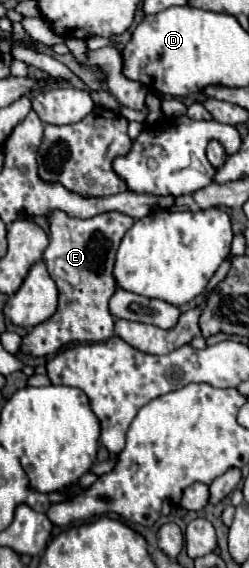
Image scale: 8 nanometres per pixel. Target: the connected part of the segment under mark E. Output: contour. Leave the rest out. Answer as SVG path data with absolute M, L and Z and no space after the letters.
M50 213L50 245L44 251L44 263L50 271L50 277L58 285L58 311L44 323L32 327L24 339L22 339L22 351L32 353L34 357L46 357L56 353L62 345L72 343L72 341L82 341L82 343L92 343L92 341L106 341L108 337L114 335L114 317L108 313L108 297L112 297L116 289L116 281L112 277L114 269L114 255L116 249L124 237L124 233L132 227L134 219L122 213L100 213L90 219L76 219L68 217L66 213Z

